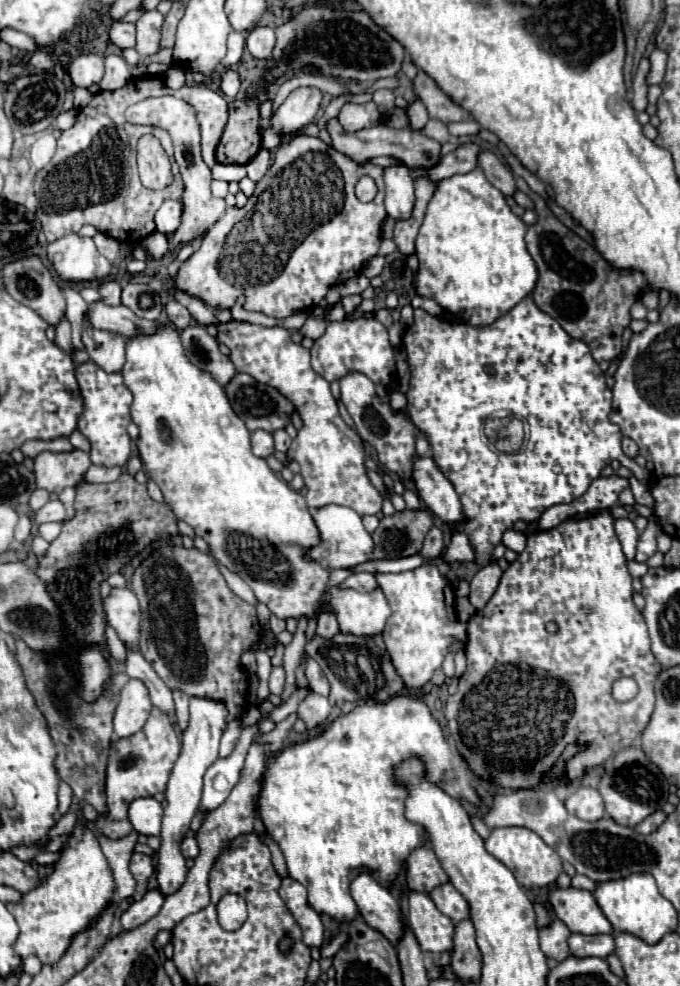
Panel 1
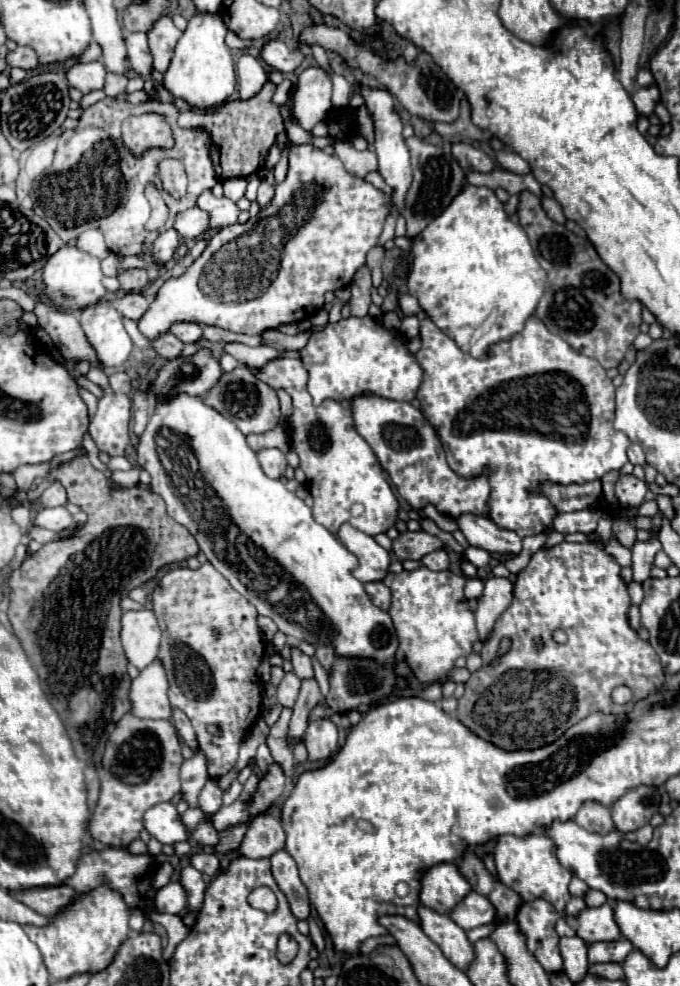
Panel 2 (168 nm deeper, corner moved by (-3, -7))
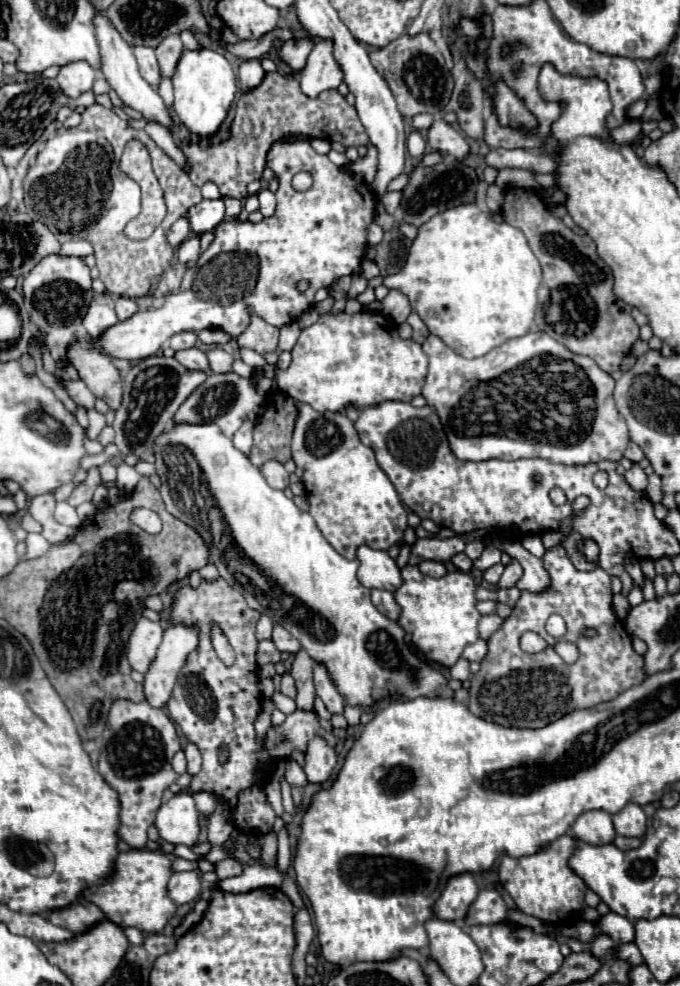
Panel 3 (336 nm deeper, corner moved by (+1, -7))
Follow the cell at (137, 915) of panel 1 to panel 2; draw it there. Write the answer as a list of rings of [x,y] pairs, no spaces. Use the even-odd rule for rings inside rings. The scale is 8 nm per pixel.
[[[179,881],[167,883],[163,889],[159,889],[159,893],[155,897],[155,905],[157,905],[157,911],[161,911],[161,913],[179,913],[179,911],[183,911],[185,905],[187,905],[185,887],[181,887]]]

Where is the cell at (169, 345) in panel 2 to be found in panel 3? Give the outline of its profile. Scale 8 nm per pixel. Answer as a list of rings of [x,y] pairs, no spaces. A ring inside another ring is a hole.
[[[191,347],[191,349],[177,351],[177,353],[175,353],[175,359],[177,359],[181,365],[189,367],[191,371],[207,371],[207,373],[209,373],[209,361],[207,361],[207,357],[203,355],[201,349]]]

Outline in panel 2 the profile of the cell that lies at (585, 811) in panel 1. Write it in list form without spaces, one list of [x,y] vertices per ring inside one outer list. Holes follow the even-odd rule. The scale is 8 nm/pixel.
[[[587,801],[583,803],[583,807],[577,811],[575,819],[573,819],[579,827],[599,833],[599,835],[607,835],[609,831],[613,831],[613,821],[611,821],[611,811],[599,803]]]

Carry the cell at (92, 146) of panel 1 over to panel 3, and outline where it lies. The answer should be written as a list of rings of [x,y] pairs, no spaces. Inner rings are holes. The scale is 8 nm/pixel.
[[[97,103],[87,107],[82,114],[73,111],[61,129],[54,128],[53,122],[49,124],[16,167],[23,168],[20,179],[27,175],[27,213],[35,221],[45,223],[61,243],[67,239],[89,239],[95,247],[99,279],[109,293],[125,297],[143,297],[149,293],[151,281],[161,277],[173,261],[173,247],[165,243],[165,233],[173,221],[203,199],[199,187],[191,183],[187,173],[175,173],[175,161],[167,157],[143,129],[131,127],[111,109]],[[131,137],[147,137],[155,175],[161,189],[165,189],[165,203],[169,209],[163,225],[159,225],[145,241],[131,241],[123,233],[125,225],[141,213],[139,185],[119,169],[121,149]]]

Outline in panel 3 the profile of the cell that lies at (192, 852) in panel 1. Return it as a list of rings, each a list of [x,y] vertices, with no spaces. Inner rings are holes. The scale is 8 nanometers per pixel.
[[[227,857],[227,859],[219,861],[219,863],[215,863],[215,873],[217,873],[217,877],[219,877],[219,879],[235,877],[235,875],[239,875],[241,871],[243,871],[241,863],[239,863],[237,859],[233,859],[233,857]]]

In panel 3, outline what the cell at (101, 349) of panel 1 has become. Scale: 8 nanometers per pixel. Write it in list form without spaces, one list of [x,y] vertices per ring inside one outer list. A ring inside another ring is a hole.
[[[95,295],[89,311],[83,319],[83,327],[87,331],[87,335],[91,339],[99,339],[109,327],[113,327],[117,323],[117,315],[115,315],[115,303],[109,295]]]

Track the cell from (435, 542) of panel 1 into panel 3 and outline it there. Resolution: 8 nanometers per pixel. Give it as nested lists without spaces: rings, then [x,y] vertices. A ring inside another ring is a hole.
[[[421,561],[419,563],[419,571],[425,573],[425,575],[429,575],[429,577],[441,577],[441,575],[447,573],[445,565],[439,563],[439,561]]]

